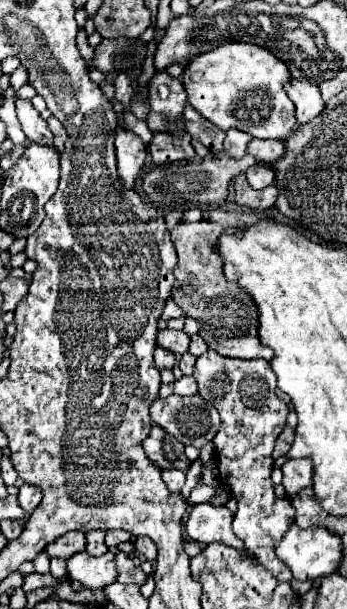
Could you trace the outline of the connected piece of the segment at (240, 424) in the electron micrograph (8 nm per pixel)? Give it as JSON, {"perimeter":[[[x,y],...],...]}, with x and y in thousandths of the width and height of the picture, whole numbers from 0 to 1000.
{"perimeter":[[[594,575],[559,604],[571,627],[571,647],[605,657],[640,686],[640,700],[617,716],[622,762],[634,788],[663,798],[669,814],[686,821],[686,841],[674,844],[674,877],[709,893],[709,903],[778,936],[801,952],[841,952],[836,936],[801,923],[790,897],[801,883],[824,877],[847,854],[847,831],[836,821],[807,821],[790,811],[778,775],[790,768],[784,739],[790,726],[824,700],[830,667],[795,650],[795,614],[767,591],[669,591],[640,588],[622,575]]]}

